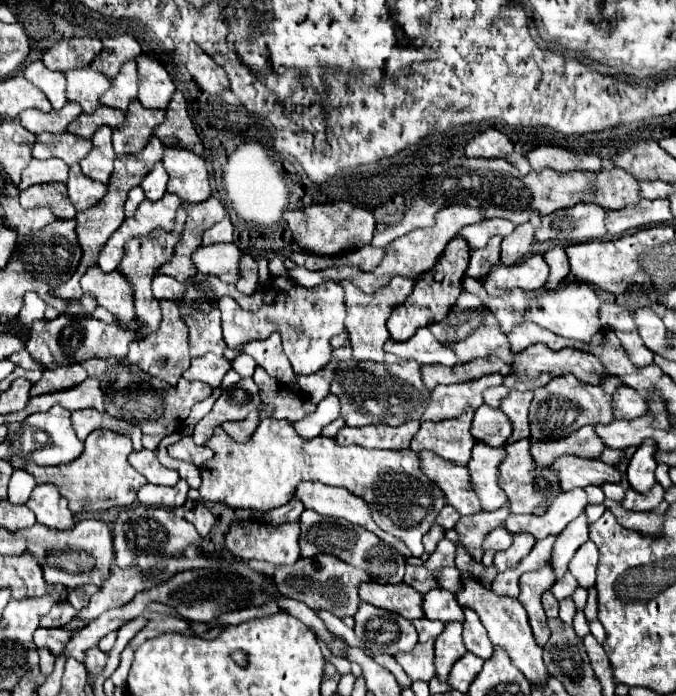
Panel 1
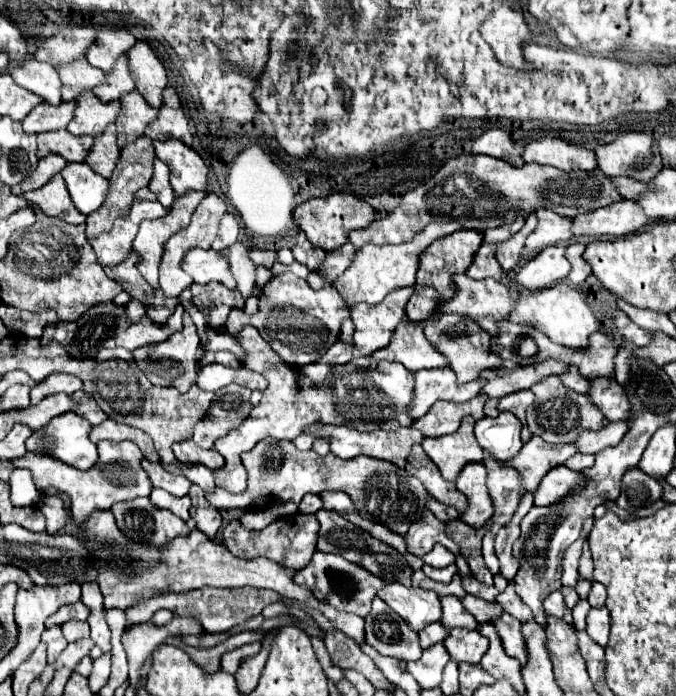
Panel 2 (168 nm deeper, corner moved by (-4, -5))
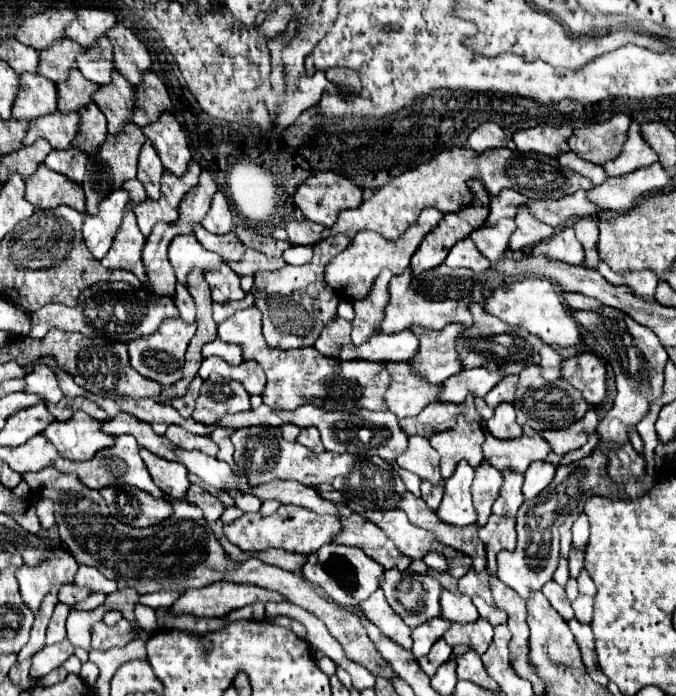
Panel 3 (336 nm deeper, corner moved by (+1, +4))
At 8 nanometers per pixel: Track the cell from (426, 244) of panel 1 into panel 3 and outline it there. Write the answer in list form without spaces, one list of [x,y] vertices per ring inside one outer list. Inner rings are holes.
[[[432,207],[424,209],[420,213],[418,223],[412,225],[412,229],[404,231],[394,241],[388,241],[388,239],[384,239],[372,231],[360,231],[354,237],[354,241],[336,259],[332,259],[328,263],[328,269],[324,271],[326,283],[338,293],[342,293],[342,295],[346,293],[346,297],[350,297],[350,299],[364,299],[368,295],[368,289],[372,287],[372,283],[376,281],[376,277],[382,269],[390,269],[394,275],[400,275],[410,267],[410,257],[414,255],[414,251],[418,249],[418,245],[426,237],[426,233],[430,233],[438,225],[440,217],[442,217],[440,211],[436,211]]]

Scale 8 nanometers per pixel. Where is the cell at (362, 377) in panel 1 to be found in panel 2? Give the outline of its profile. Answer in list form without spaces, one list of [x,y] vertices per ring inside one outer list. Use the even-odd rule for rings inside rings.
[[[245,326],[245,330],[241,330],[241,334],[237,336],[237,342],[247,350],[245,368],[259,372],[269,382],[269,386],[265,388],[259,406],[251,410],[249,418],[237,430],[231,430],[227,436],[215,442],[215,450],[225,458],[225,466],[215,472],[217,486],[225,486],[231,492],[241,492],[247,480],[247,472],[240,458],[241,452],[251,450],[259,440],[265,438],[295,440],[297,434],[313,424],[349,426],[367,432],[377,428],[399,430],[413,424],[413,420],[409,420],[409,406],[415,394],[415,374],[405,370],[401,364],[355,358],[345,366],[333,366],[333,374],[329,374],[329,378],[321,386],[313,386],[303,374],[299,374],[293,386],[293,368],[271,350],[271,346],[259,336],[253,326]]]

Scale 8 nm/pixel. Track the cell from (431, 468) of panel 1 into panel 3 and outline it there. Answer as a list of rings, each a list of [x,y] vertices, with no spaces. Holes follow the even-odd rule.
[[[412,435],[408,439],[408,449],[396,459],[402,469],[416,473],[420,479],[430,483],[440,483],[440,457],[428,439]]]

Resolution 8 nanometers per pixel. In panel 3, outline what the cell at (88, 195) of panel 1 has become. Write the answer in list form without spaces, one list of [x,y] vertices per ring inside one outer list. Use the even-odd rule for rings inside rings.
[[[70,147],[66,151],[50,151],[50,155],[46,157],[44,165],[50,167],[52,171],[64,173],[66,177],[74,179],[74,181],[82,181],[84,171],[86,171],[86,163],[88,163],[88,155],[82,149]]]

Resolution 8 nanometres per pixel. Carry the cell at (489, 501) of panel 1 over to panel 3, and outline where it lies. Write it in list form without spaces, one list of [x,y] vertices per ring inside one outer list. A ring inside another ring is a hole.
[[[460,461],[454,475],[446,481],[444,499],[436,511],[442,523],[450,525],[470,525],[476,523],[476,511],[472,507],[470,485],[474,479],[474,469],[468,461]]]

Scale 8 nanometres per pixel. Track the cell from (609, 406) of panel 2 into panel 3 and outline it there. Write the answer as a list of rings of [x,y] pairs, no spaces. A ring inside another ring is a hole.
[[[582,351],[574,357],[562,359],[562,379],[574,385],[590,405],[598,405],[606,395],[606,369],[604,363],[592,353]]]

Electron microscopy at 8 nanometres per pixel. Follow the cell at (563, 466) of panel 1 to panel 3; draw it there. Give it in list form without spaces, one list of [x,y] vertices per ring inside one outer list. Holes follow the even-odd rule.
[[[546,461],[532,463],[524,473],[524,491],[522,491],[524,497],[534,499],[538,493],[542,493],[554,479],[554,473],[556,473],[556,467],[552,463],[546,463]]]

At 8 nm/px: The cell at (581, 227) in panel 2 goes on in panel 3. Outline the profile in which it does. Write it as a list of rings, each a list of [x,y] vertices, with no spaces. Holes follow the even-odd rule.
[[[576,191],[562,199],[530,199],[526,207],[538,221],[554,229],[562,227],[572,217],[598,217],[602,213],[600,207],[586,199],[586,191]]]

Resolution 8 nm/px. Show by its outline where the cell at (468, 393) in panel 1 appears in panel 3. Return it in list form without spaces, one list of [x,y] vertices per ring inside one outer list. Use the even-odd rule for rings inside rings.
[[[469,394],[466,403],[456,405],[456,403],[432,403],[428,405],[420,415],[416,417],[406,417],[400,421],[400,427],[404,429],[406,435],[422,435],[430,437],[432,433],[448,431],[456,425],[456,417],[462,413],[468,422],[480,421],[481,417],[474,405],[475,397]]]

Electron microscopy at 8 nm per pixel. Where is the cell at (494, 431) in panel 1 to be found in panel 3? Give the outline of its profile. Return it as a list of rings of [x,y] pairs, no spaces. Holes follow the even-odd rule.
[[[500,403],[494,409],[494,417],[488,419],[486,425],[488,425],[488,431],[500,439],[520,437],[522,433],[522,427],[516,423],[516,413],[514,413],[512,403]]]

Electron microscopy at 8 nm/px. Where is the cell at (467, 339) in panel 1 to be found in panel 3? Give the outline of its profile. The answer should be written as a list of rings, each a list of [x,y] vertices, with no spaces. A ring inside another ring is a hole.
[[[452,323],[440,331],[412,325],[410,331],[418,337],[420,349],[408,363],[416,373],[420,373],[420,377],[432,385],[442,385],[448,377],[462,371],[454,345],[458,333],[464,331],[464,325]]]

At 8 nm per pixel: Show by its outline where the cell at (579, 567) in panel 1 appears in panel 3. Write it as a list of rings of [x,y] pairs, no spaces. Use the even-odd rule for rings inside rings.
[[[580,513],[572,525],[572,545],[584,547],[586,543],[588,543],[588,517],[586,513]]]

